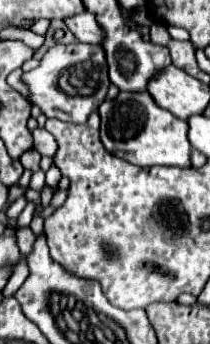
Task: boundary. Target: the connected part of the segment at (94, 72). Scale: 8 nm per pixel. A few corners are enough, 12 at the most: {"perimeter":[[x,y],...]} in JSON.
{"perimeter":[[57,43],[23,73],[47,117],[85,123],[107,95],[101,45]]}

